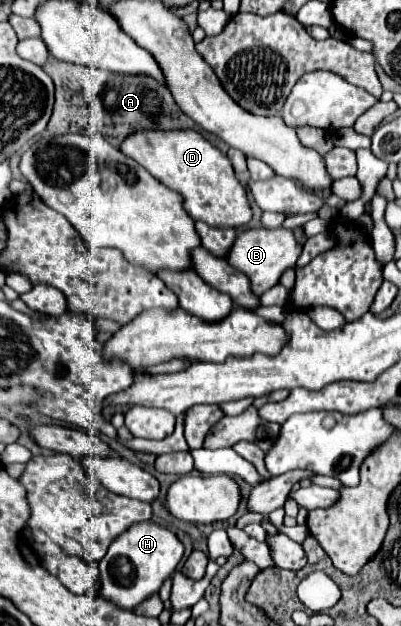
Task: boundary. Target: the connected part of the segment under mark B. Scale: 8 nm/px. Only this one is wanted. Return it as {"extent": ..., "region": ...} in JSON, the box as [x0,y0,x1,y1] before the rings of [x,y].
{"extent":[227,228,303,296],"region":[[[251,228],[245,230],[237,236],[235,246],[231,248],[231,258],[227,258],[227,262],[237,268],[239,272],[243,272],[245,276],[249,276],[253,290],[261,296],[267,288],[271,288],[273,284],[279,282],[281,274],[289,268],[293,268],[297,264],[297,258],[301,256],[303,246],[297,242],[295,230],[289,228]]]}

